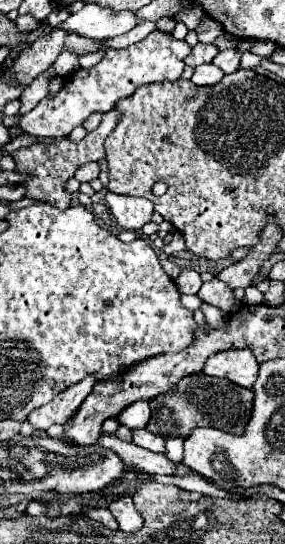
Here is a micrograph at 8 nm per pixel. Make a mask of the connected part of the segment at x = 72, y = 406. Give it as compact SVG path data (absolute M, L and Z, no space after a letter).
M88 375L88 379L80 383L74 383L44 407L36 407L36 411L28 415L28 423L32 423L40 431L46 431L54 423L66 423L76 413L80 403L90 395L94 385L96 385L96 379L92 379L92 375Z

